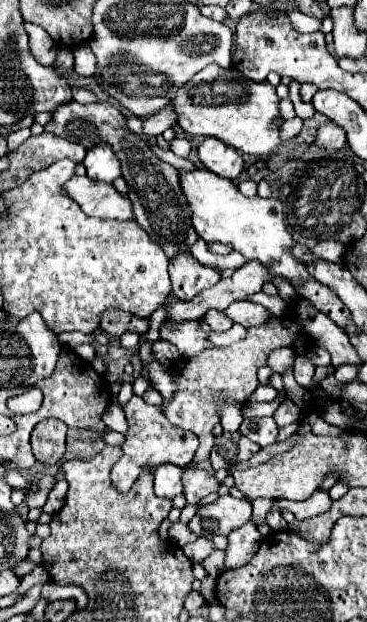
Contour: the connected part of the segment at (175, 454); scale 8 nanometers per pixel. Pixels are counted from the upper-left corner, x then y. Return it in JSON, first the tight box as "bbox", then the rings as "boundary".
{"bbox":[111,395,199,493],"boundary":[[[133,395],[125,405],[121,405],[121,409],[125,411],[129,429],[127,429],[125,441],[121,445],[123,455],[111,469],[111,483],[119,493],[127,493],[131,489],[131,485],[135,483],[135,479],[145,469],[155,471],[159,465],[165,465],[165,463],[173,463],[177,467],[187,467],[191,463],[191,459],[199,447],[195,433],[189,433],[189,431],[173,425],[171,421],[167,421],[167,417],[163,415],[163,411],[159,407],[147,405],[137,395]]]}

